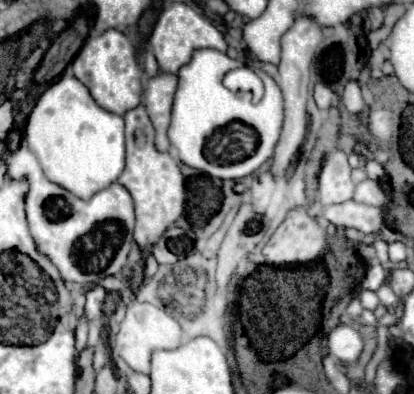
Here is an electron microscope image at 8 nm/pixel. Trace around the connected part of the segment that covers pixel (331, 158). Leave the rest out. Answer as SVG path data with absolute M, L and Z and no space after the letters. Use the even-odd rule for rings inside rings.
M336 148L326 154L318 178L318 194L322 204L340 204L354 196L356 184L352 182L350 172L352 168L348 164L348 154L342 148Z

